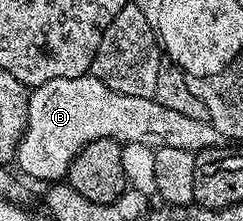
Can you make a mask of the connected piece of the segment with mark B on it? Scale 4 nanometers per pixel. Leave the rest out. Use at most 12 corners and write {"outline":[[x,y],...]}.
{"outline":[[87,73],[29,92],[17,170],[65,180],[101,139],[195,153],[209,121]]}

